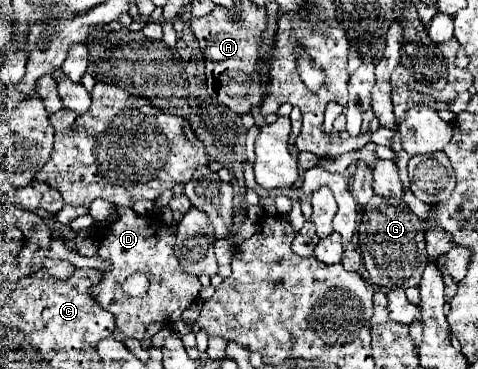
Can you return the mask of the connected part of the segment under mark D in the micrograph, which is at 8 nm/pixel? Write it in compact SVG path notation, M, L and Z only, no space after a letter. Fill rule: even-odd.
M123 206L117 208L117 214L119 218L103 230L99 252L97 252L101 258L111 260L111 270L105 272L103 282L93 286L91 294L97 296L99 304L115 316L117 330L125 338L143 340L149 324L153 322L173 324L183 314L183 310L187 310L197 300L201 282L197 276L187 274L181 268L173 252L175 234L169 232L169 226L165 222L161 222L153 214L139 216L131 208L123 208ZM135 272L147 276L149 280L149 288L141 296L129 296L121 290L125 278L129 278Z

